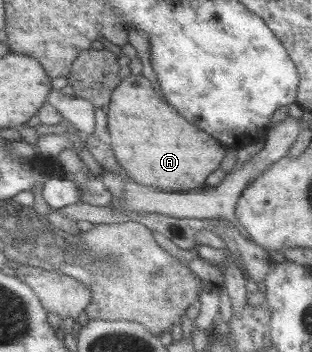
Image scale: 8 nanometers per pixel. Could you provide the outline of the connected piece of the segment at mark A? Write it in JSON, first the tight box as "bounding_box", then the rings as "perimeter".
{"bounding_box":[109,75,226,192],"perimeter":[[[131,75],[123,79],[123,83],[116,89],[112,105],[110,105],[109,122],[112,132],[112,149],[128,174],[137,183],[148,186],[158,186],[172,192],[205,189],[208,177],[220,167],[226,146],[200,129],[186,117],[183,117],[154,87],[154,83],[144,75]]]}

